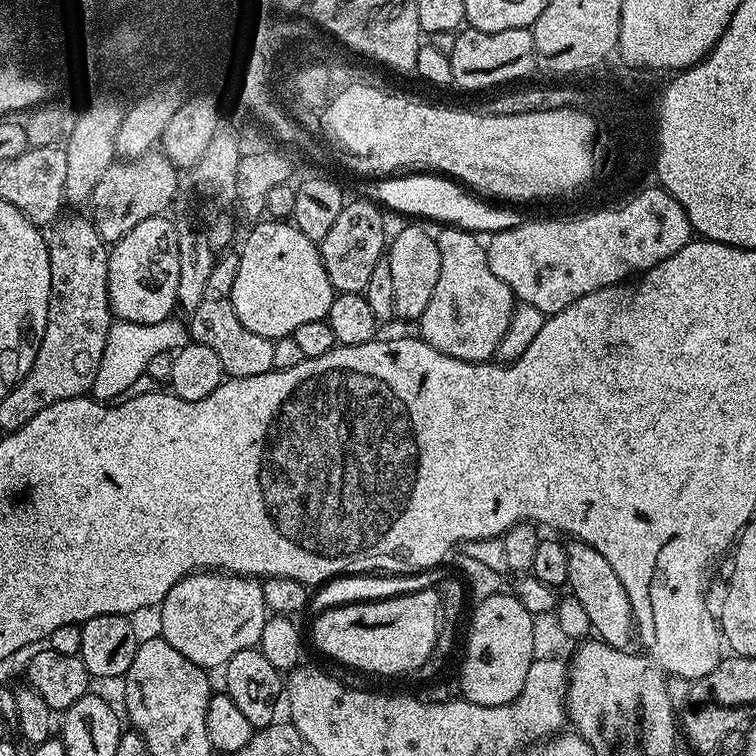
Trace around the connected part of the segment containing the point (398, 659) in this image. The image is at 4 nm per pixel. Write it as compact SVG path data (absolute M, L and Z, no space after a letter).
M435 587L424 588L420 592L407 592L405 596L390 596L386 600L370 600L359 604L343 604L340 608L331 608L319 613L312 624L312 640L316 643L316 648L320 652L325 652L332 660L337 660L340 664L345 664L348 668L357 668L360 672L377 672L380 676L400 676L403 672L415 673L423 666L431 652L435 650L437 628L441 624L442 599L439 591Z

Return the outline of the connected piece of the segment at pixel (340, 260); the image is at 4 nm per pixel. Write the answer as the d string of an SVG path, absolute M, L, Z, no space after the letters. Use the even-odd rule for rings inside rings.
M349 199L326 238L319 240L322 266L326 266L326 278L330 278L336 292L364 292L367 289L374 266L378 266L386 256L383 214L381 205L372 200Z

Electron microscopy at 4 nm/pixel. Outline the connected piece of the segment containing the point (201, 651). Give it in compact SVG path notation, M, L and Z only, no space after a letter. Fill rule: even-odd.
M198 571L182 577L158 605L159 612L159 635L182 658L190 658L205 670L223 669L238 650L257 647L262 626L270 615L259 579L217 571Z

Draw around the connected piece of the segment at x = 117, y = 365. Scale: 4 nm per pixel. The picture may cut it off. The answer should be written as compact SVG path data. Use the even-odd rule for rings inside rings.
M169 318L153 324L135 324L117 319L106 334L106 350L102 350L102 362L98 362L98 374L94 374L91 399L116 402L131 393L139 376L143 377L150 366L150 358L163 352L175 353L190 342L190 328L177 318ZM124 392L124 393L123 393Z

